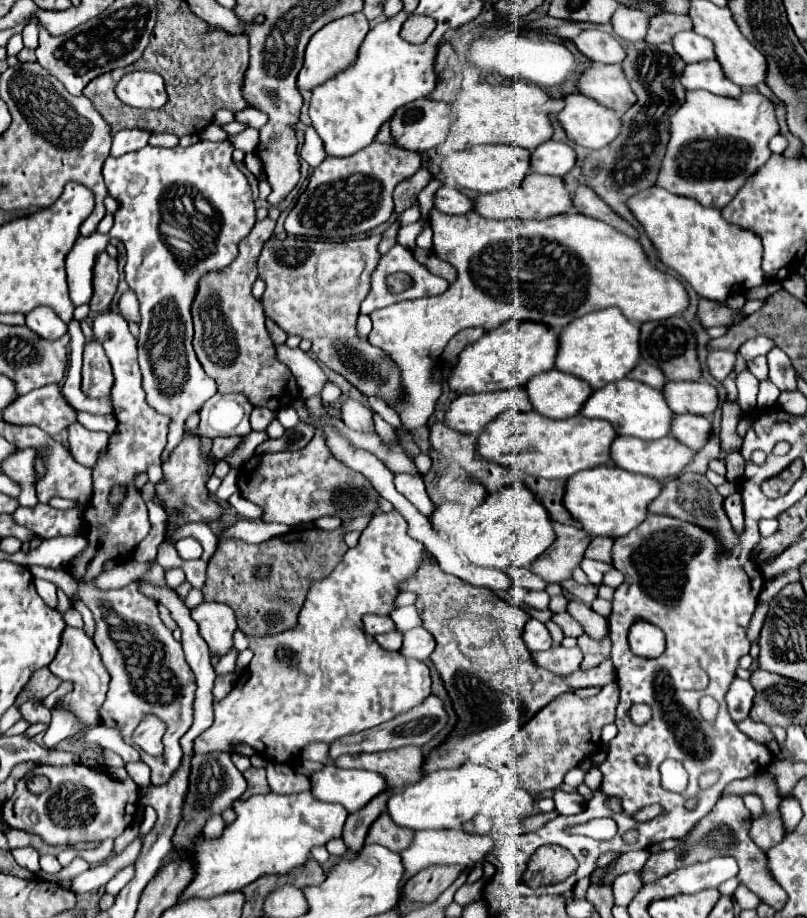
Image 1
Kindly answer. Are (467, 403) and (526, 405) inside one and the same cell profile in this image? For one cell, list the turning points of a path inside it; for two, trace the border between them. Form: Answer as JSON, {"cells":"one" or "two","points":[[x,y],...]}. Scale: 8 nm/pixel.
{"cells":"one","points":[[502,400]]}

